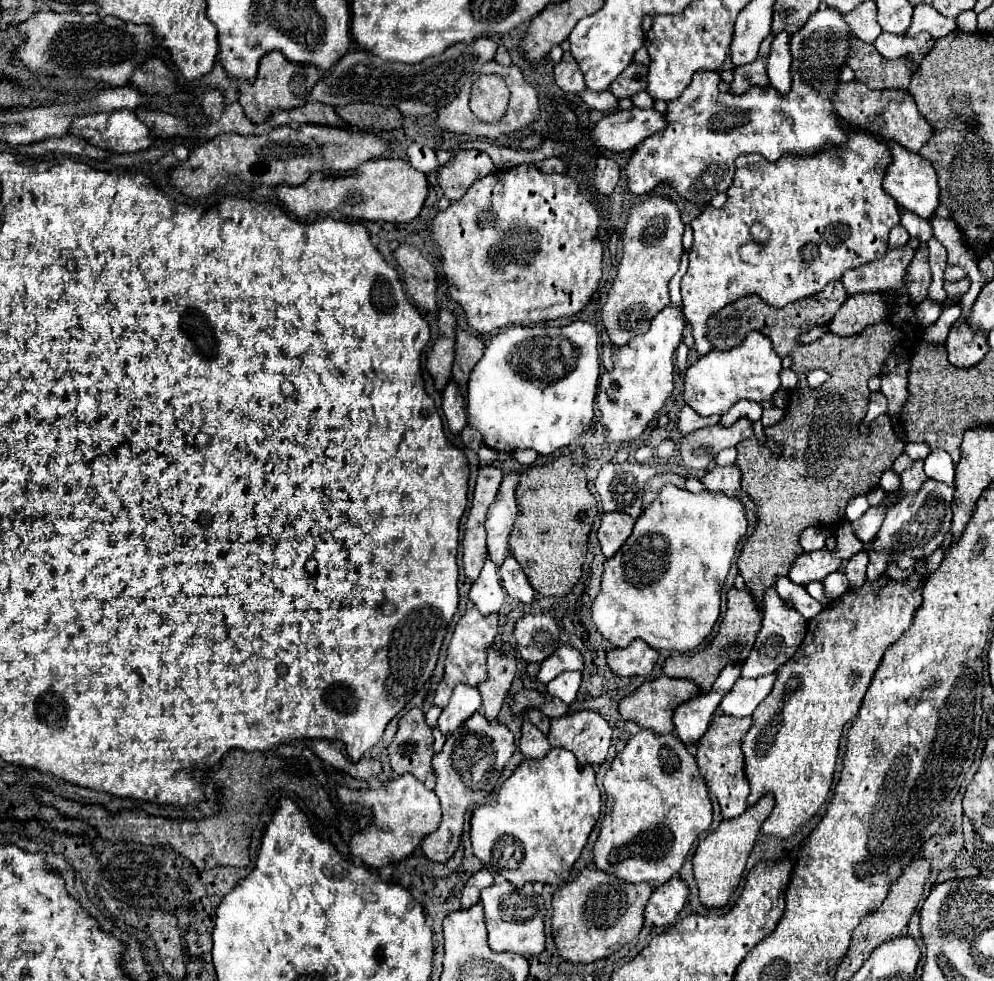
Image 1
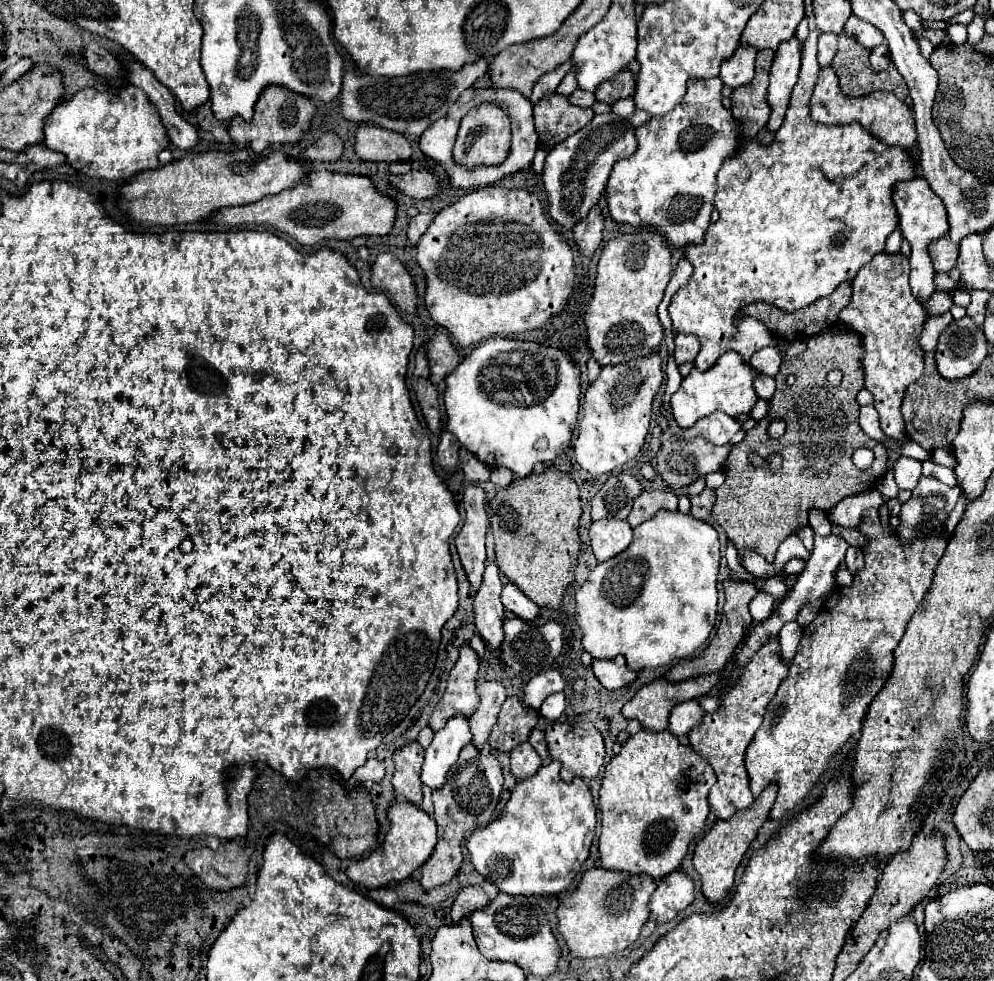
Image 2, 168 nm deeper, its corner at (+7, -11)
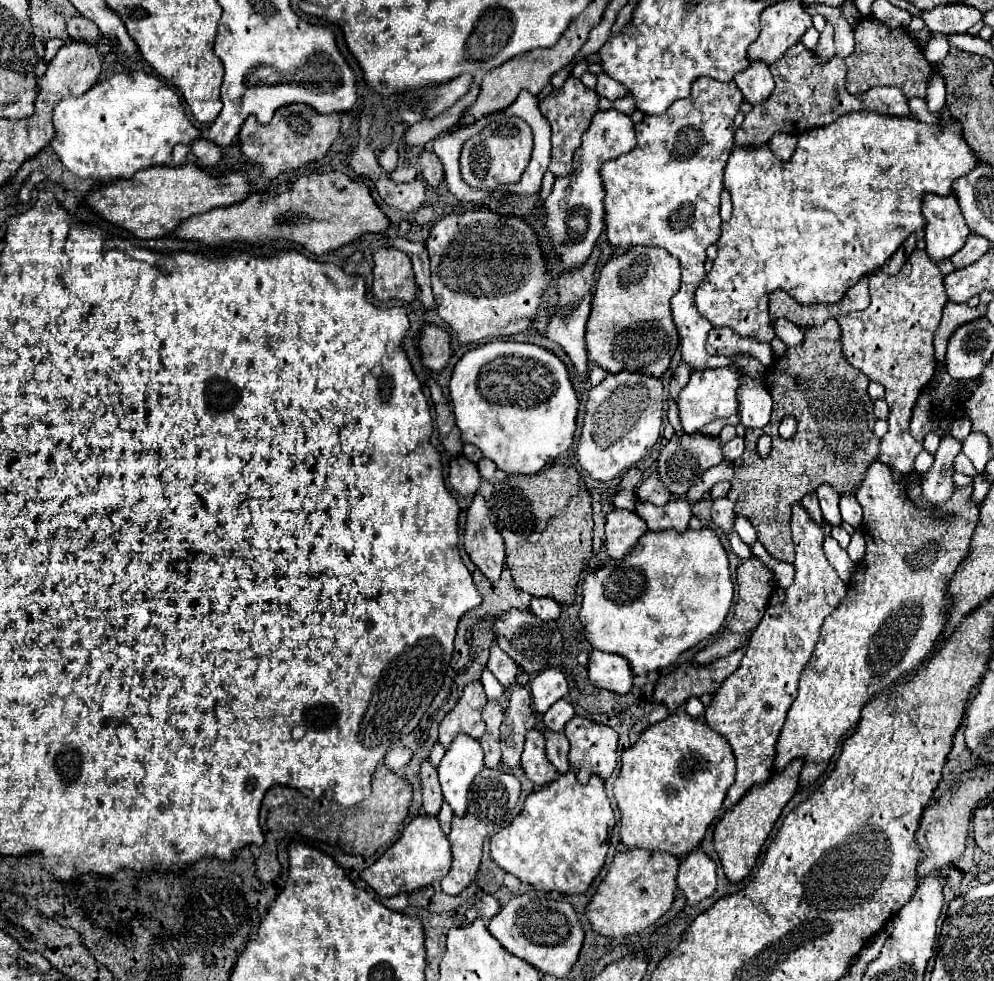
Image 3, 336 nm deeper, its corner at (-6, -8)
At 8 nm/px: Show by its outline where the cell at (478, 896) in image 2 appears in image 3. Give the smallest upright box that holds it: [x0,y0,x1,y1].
[464,895,500,925]

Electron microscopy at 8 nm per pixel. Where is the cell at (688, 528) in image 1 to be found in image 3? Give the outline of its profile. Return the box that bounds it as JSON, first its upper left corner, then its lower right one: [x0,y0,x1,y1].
[580,529,734,675]

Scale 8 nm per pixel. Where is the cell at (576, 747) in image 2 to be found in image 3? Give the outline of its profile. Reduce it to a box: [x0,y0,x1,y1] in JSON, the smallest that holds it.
[564,717,618,783]

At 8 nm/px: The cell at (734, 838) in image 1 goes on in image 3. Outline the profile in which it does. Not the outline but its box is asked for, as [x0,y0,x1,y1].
[714,759,802,883]

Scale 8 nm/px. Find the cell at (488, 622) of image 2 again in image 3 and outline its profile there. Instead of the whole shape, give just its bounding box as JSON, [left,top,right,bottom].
[488,641,518,687]

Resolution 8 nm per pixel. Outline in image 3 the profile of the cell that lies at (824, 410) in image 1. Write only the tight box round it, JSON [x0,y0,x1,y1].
[728,321,880,557]

